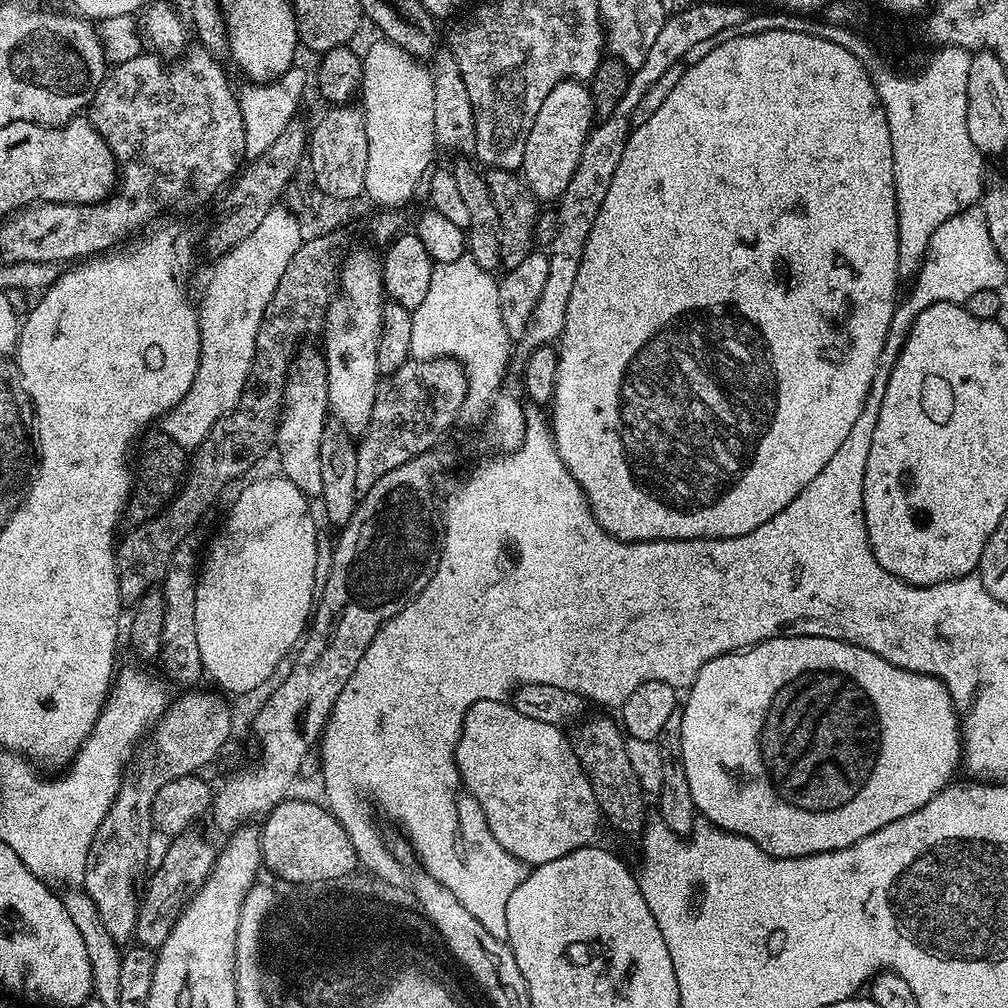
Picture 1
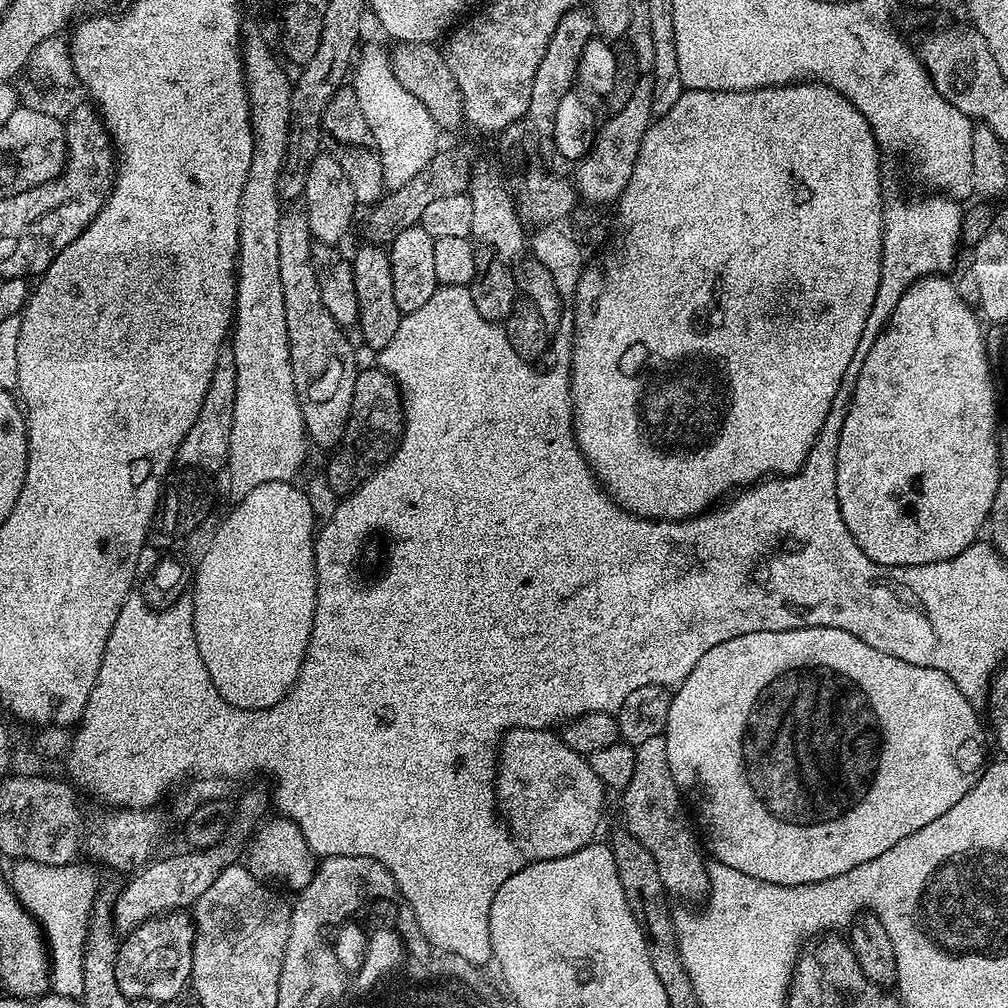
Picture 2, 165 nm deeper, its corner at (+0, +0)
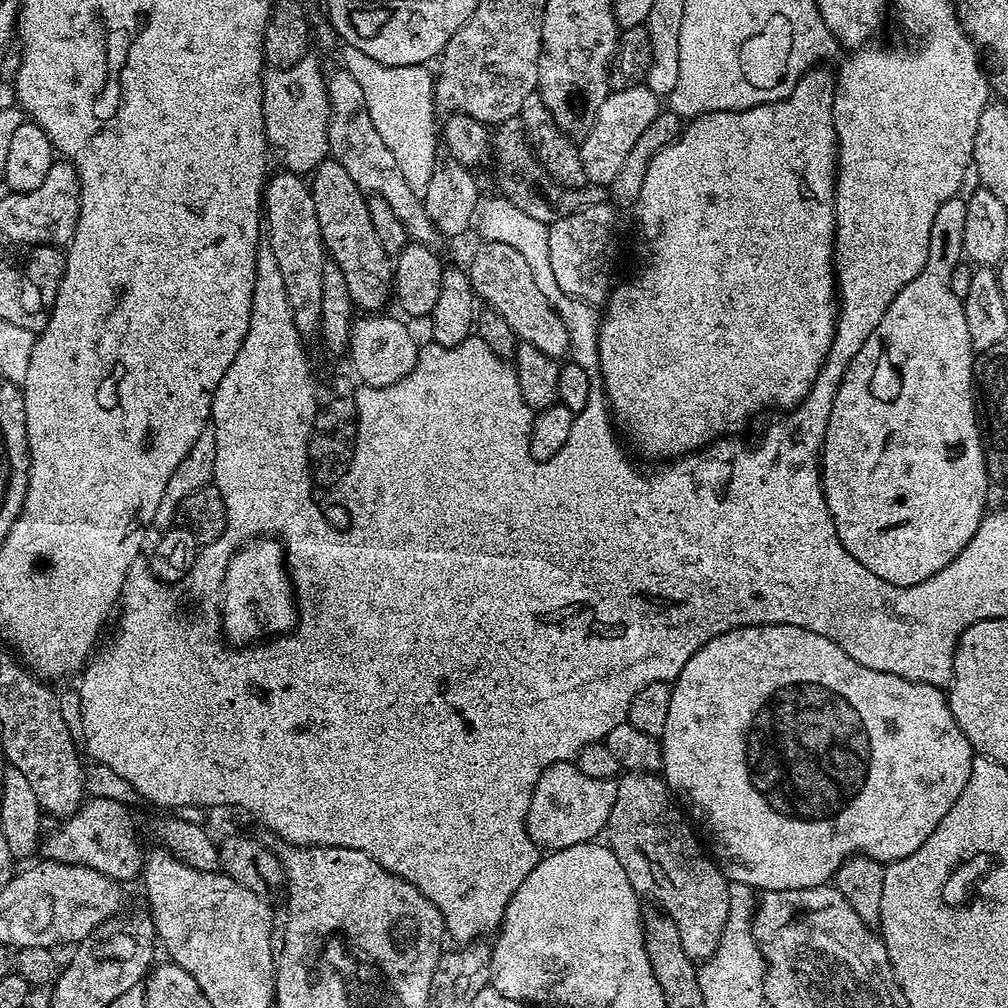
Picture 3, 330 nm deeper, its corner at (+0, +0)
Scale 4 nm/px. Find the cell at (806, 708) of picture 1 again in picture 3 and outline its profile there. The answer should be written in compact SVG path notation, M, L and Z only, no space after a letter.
M759 624L758 626L746 626L745 628L730 630L701 646L694 654L694 658L690 658L690 662L686 662L686 666L682 666L682 674L676 676L671 689L672 697L670 698L670 711L666 714L666 730L658 737L660 753L662 754L662 779L681 801L684 799L692 807L692 812L696 815L697 820L695 820L695 823L697 825L700 823L712 835L710 852L716 863L720 865L720 871L728 877L731 883L745 884L761 893L777 892L778 890L802 890L803 888L813 888L819 884L828 884L835 877L838 866L842 866L842 862L849 856L859 854L881 862L891 862L906 858L906 854L914 854L914 850L918 850L918 846L922 846L922 842L926 842L926 838L930 838L930 834L934 834L938 822L942 822L946 810L950 810L950 806L954 806L958 793L964 789L964 784L968 781L969 774L972 773L972 761L974 759L972 745L968 743L965 736L958 734L956 723L950 714L947 695L937 685L907 680L898 674L890 674L862 666L850 654L846 654L846 650L842 650L842 646L838 646L830 638L826 638L822 634L814 634L810 630L802 630L798 626Z

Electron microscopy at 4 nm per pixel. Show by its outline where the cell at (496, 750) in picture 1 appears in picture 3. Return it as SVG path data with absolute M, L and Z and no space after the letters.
M572 762L551 764L538 778L530 798L530 810L527 818L530 838L541 850L591 844L599 837L596 836L599 832L601 835L607 829L610 810L614 810L614 798L618 798L618 786L615 779L590 778L589 775L582 774L582 770Z

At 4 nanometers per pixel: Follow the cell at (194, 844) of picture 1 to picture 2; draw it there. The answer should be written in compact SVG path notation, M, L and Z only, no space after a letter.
M165 914L133 928L123 939L116 956L118 990L129 1002L158 1000L167 1002L189 987L192 979L192 942L190 920L184 914Z

